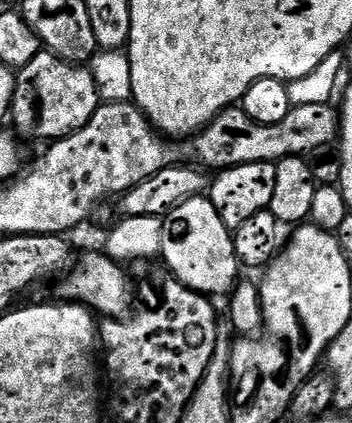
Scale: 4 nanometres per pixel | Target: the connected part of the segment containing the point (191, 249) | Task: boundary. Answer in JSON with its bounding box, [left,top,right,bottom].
[163,194,242,296]

